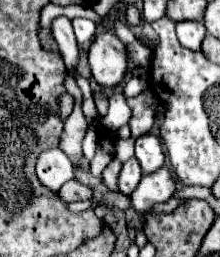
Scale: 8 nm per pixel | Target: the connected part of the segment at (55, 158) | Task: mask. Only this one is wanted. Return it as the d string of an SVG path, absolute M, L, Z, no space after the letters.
M50 149L38 157L36 173L48 189L58 191L66 181L74 177L74 165L62 149Z

